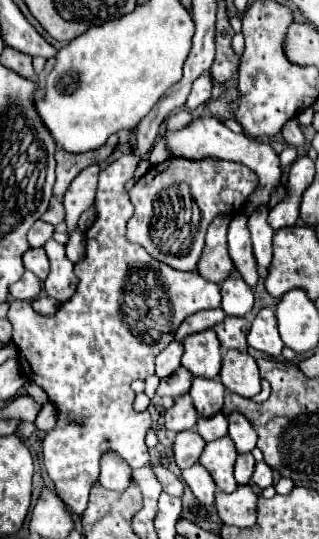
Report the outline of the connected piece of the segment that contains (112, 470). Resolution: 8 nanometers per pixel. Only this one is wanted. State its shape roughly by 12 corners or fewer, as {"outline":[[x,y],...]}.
{"outline":[[116,454],[100,460],[100,484],[122,492],[132,468]]}

